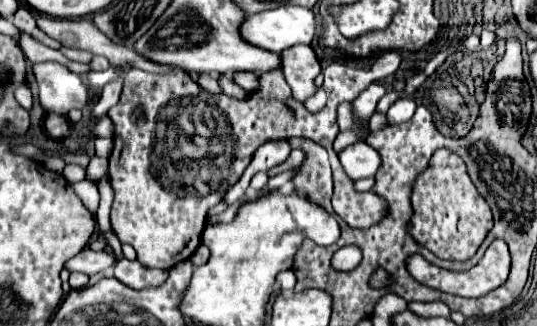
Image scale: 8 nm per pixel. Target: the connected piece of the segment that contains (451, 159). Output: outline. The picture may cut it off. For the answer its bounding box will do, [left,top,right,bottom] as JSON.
[407,149,493,261]

